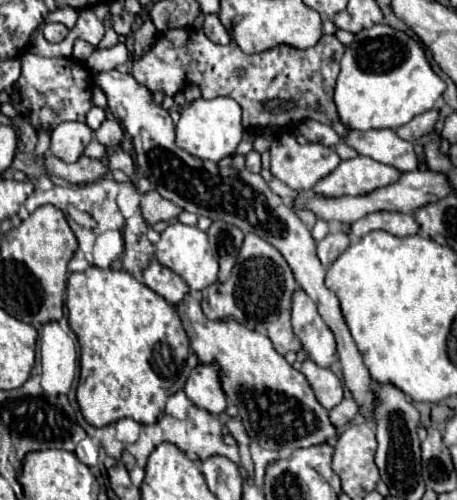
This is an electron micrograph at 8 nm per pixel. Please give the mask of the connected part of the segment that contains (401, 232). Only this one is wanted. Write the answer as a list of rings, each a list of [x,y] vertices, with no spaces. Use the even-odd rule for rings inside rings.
[[[391,211],[369,213],[351,225],[351,233],[355,237],[363,237],[375,229],[383,229],[395,237],[409,237],[409,235],[419,233],[419,225],[415,223],[413,215],[391,213]]]

